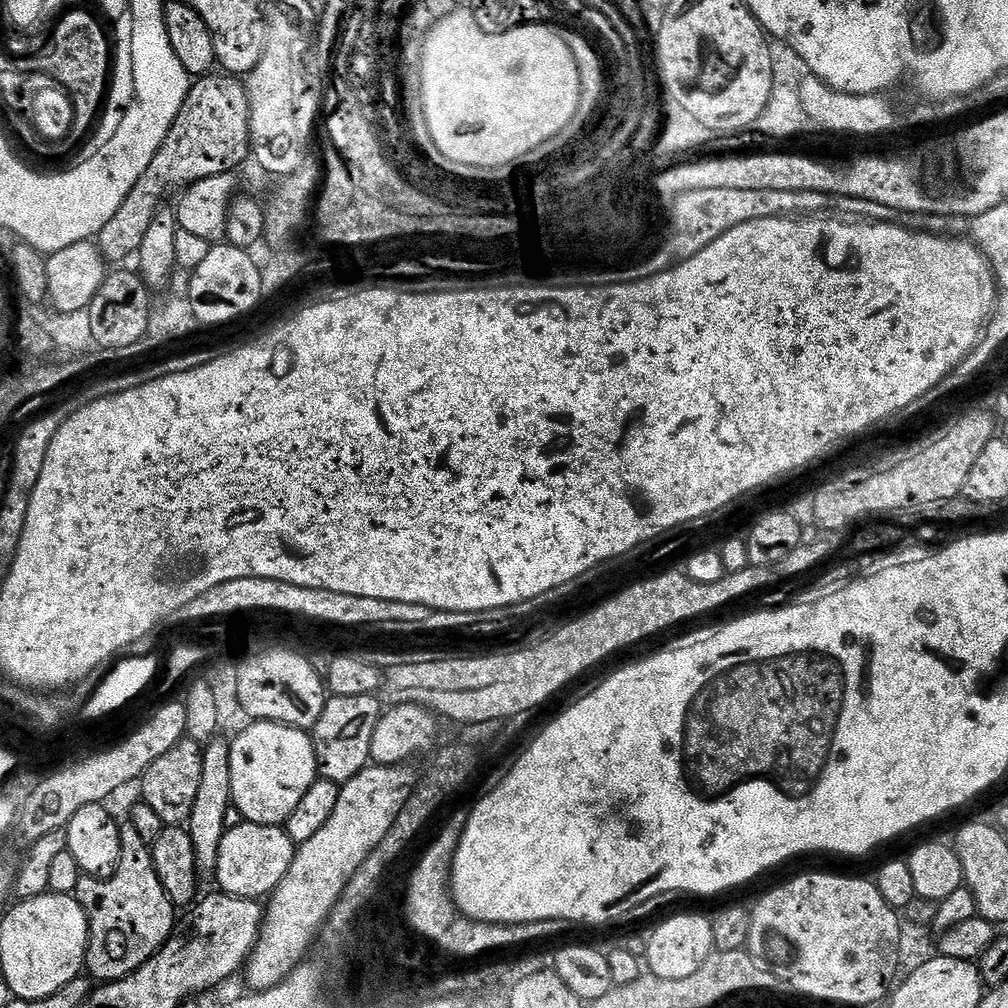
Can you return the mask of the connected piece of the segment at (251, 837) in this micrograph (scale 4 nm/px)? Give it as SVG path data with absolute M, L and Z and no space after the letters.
M239 823L234 826L232 824L224 832L229 831L216 848L216 880L220 883L219 891L247 902L253 902L259 896L271 897L282 878L286 878L286 870L290 870L297 845L293 844L283 827L274 824Z

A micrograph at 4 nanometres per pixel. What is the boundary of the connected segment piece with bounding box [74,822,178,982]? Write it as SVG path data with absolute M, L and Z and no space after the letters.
M131 822L120 824L120 841L122 850L115 874L109 880L81 875L74 893L88 915L86 972L96 982L130 976L171 939L178 923L177 909L156 873L149 841L134 830Z

